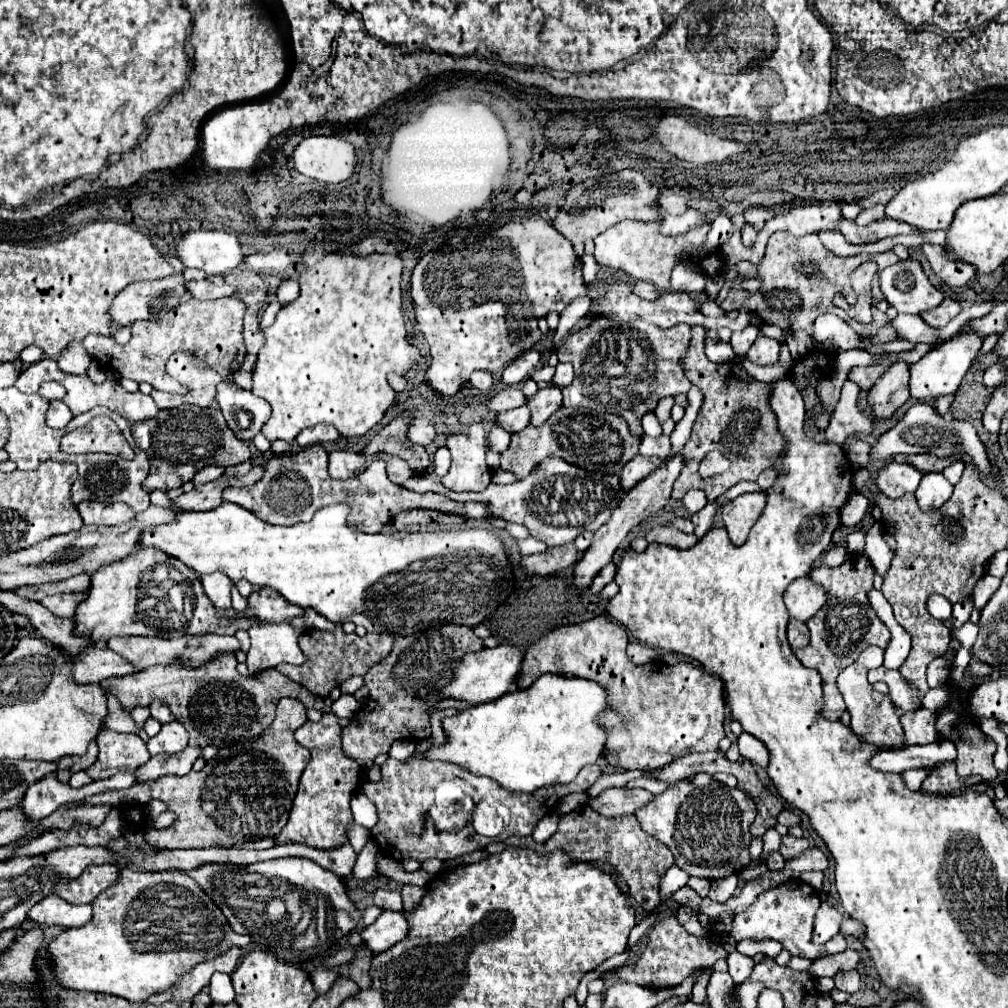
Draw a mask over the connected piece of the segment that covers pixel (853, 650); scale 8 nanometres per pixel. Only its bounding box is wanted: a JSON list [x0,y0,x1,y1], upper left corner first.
[795,553,889,721]

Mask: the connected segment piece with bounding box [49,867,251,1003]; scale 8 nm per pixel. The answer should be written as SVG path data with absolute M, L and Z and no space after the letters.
M125 867L121 869L117 885L105 889L105 893L93 901L93 919L79 929L65 929L57 935L49 943L49 957L55 965L59 983L67 989L111 993L133 1003L143 1003L155 993L169 991L177 985L177 979L181 979L197 963L217 959L231 947L245 949L249 945L251 937L237 935L221 909L181 871L143 873Z

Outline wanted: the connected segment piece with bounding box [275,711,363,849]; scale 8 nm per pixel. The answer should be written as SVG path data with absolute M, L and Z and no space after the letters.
M323 713L319 723L307 721L295 731L295 739L311 751L311 759L301 775L297 797L291 807L291 817L283 831L275 835L275 843L305 843L317 849L331 849L333 845L347 843L345 825L353 821L349 801L363 783L363 769L353 757L347 757L341 747L341 725L335 713Z

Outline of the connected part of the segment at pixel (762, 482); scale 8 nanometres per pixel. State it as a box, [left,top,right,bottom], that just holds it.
[757,467,778,492]

